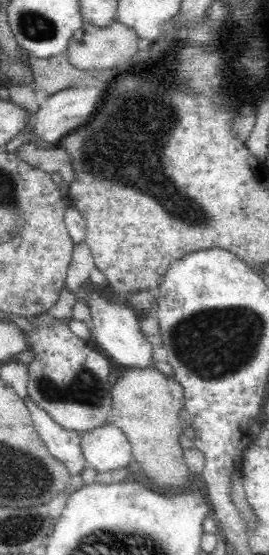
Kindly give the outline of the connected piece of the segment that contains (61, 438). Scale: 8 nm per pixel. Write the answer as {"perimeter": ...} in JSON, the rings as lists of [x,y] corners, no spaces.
{"perimeter":[[[27,395],[25,405],[31,414],[35,431],[47,446],[48,451],[60,460],[68,472],[79,475],[87,468],[87,462],[81,452],[81,434],[63,429],[63,426],[55,423],[51,416]]]}

